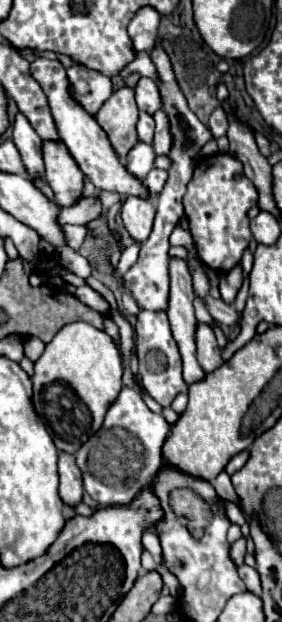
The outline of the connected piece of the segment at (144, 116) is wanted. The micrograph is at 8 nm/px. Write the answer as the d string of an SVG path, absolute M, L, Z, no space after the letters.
M140 113L140 121L138 121L138 137L140 141L152 145L152 137L154 137L154 119L148 113Z

